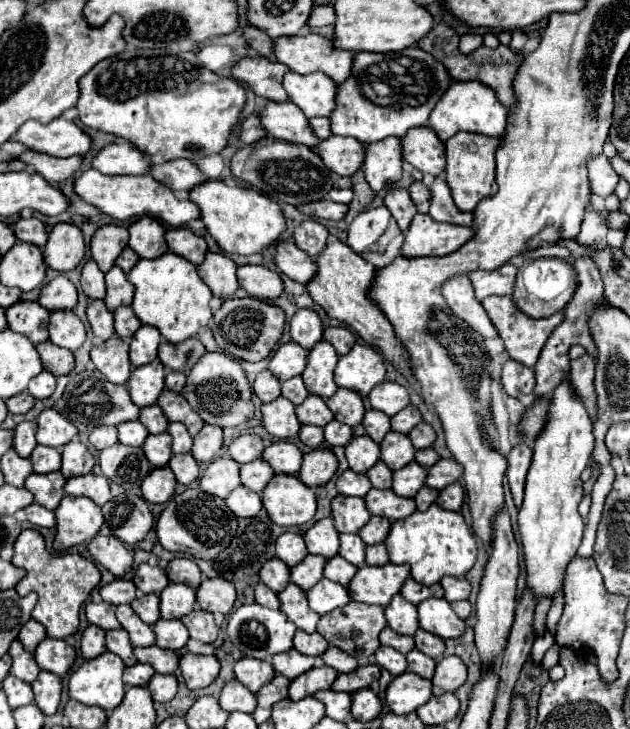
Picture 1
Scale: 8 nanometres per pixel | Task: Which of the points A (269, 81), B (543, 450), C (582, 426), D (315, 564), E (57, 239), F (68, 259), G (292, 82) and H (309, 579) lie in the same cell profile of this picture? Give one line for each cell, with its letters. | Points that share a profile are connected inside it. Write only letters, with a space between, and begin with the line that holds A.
A
B C
D H
E F
G

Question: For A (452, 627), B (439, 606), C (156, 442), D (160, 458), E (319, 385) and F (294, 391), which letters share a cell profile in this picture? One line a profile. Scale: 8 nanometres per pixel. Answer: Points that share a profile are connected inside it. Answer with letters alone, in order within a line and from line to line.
A B
C D
E
F

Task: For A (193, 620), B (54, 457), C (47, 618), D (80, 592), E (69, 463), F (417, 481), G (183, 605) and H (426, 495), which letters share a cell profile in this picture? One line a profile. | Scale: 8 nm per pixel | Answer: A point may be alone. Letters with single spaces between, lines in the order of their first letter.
A
B
C D
E
F
G
H

